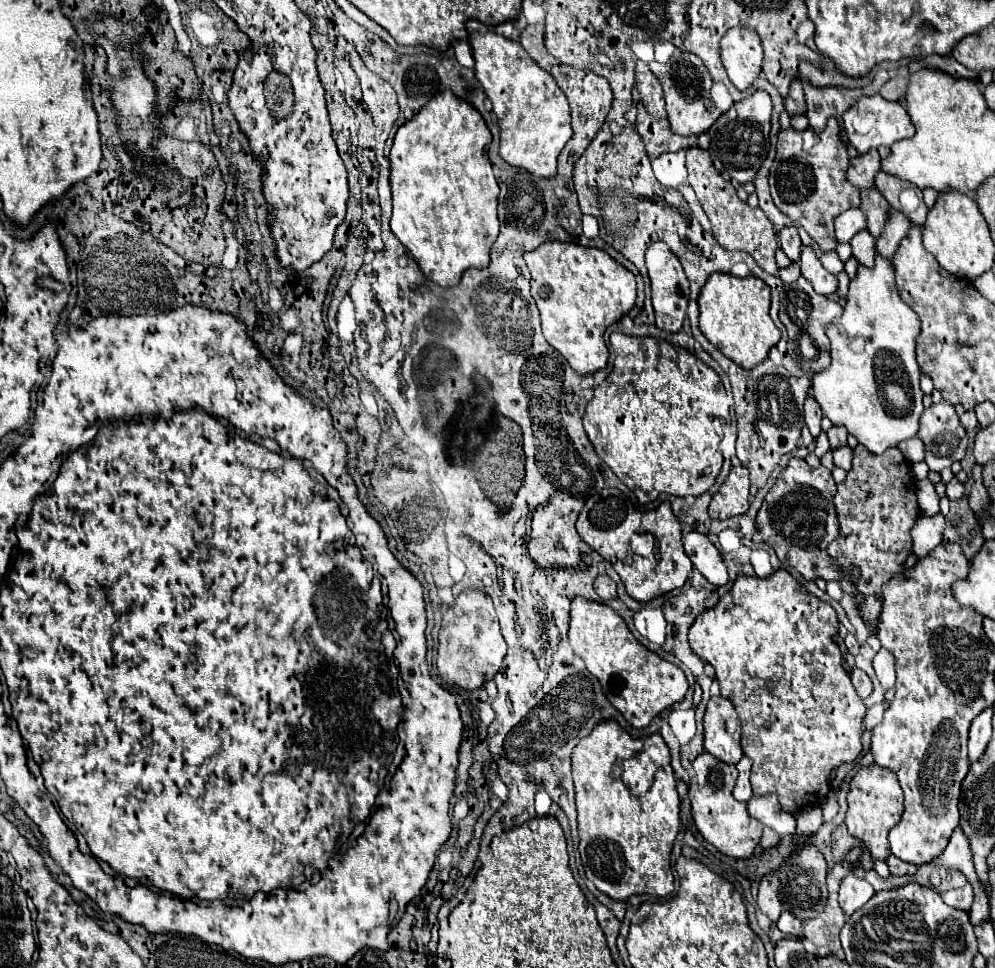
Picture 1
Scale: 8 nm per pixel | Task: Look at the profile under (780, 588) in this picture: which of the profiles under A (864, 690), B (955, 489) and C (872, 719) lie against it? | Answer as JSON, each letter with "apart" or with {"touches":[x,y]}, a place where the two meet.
{"A":{"touches":[853,688]},"B":"apart","C":{"touches":[864,718]}}

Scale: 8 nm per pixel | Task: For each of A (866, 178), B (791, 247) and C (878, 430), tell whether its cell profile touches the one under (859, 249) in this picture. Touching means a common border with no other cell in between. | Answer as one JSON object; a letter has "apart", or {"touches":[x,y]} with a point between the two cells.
{"A":"apart","B":"apart","C":{"touches":[867,264]}}

